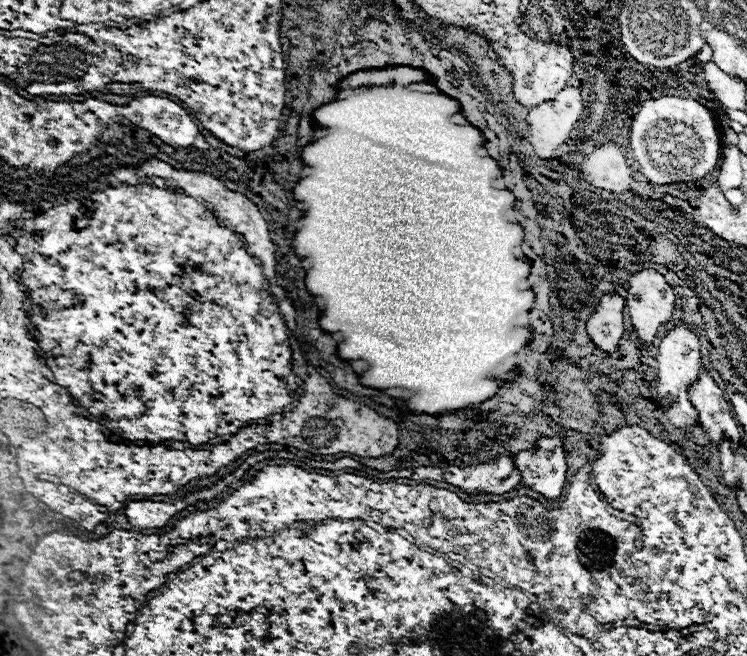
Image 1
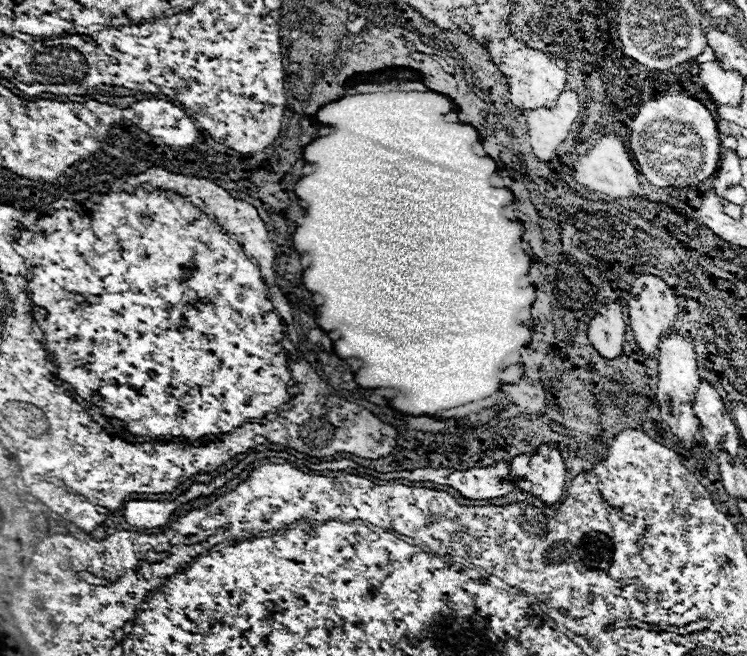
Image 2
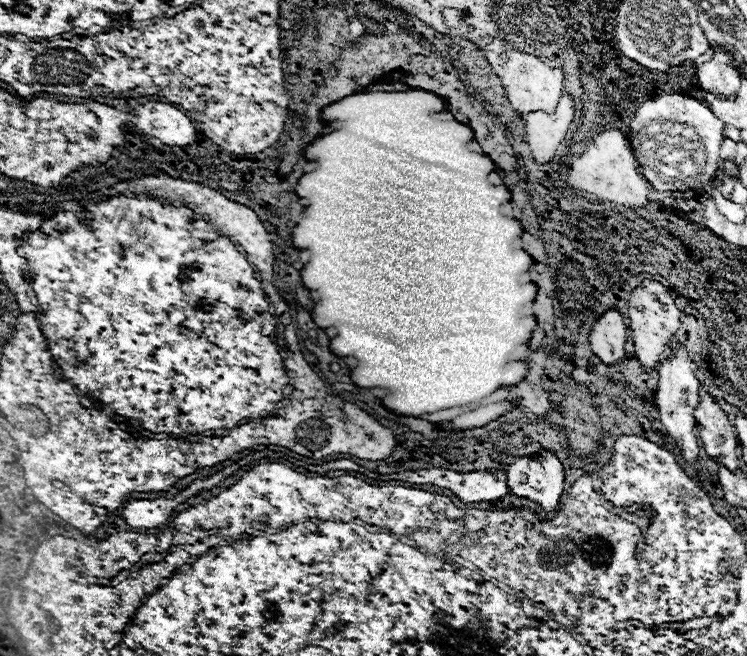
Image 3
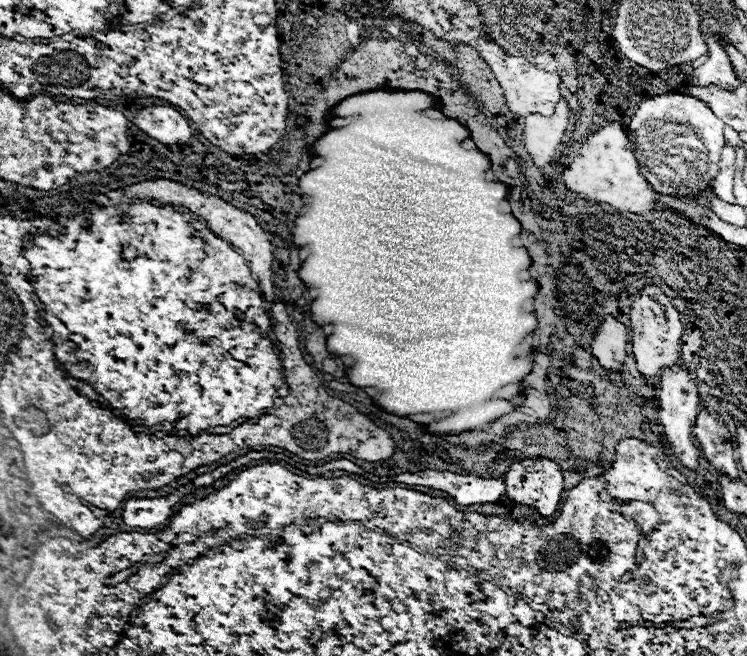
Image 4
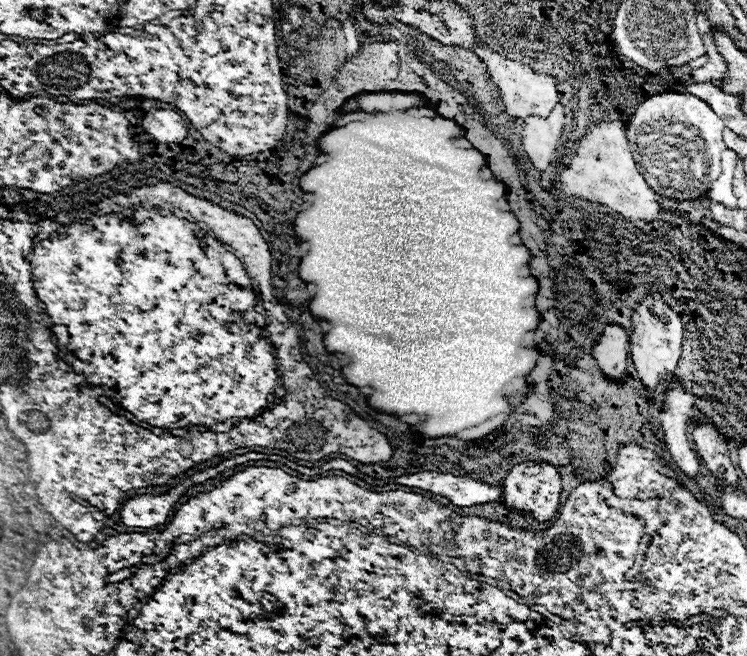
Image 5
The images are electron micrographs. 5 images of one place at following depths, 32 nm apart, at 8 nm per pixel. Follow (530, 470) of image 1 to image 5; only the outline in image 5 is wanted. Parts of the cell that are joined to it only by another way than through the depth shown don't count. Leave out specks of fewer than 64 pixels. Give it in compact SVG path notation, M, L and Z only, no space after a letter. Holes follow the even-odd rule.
M522 462L516 464L504 482L504 502L510 510L526 510L536 520L550 520L560 506L562 478L556 466L548 462Z

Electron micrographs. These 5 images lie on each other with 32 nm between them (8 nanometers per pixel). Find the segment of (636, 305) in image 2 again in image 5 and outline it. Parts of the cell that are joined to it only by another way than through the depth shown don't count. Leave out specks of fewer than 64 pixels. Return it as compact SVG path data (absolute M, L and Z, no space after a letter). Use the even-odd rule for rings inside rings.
M648 292L648 296L638 302L632 312L630 326L630 354L638 372L638 378L650 392L656 392L668 372L674 372L682 354L682 322L680 316L662 300L658 292Z

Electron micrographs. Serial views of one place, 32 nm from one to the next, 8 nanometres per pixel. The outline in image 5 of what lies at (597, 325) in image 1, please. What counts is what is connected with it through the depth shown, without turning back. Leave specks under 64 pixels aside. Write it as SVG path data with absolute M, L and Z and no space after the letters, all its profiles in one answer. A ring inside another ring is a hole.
M606 324L600 340L594 344L594 358L606 376L624 378L628 358L628 334L618 324Z

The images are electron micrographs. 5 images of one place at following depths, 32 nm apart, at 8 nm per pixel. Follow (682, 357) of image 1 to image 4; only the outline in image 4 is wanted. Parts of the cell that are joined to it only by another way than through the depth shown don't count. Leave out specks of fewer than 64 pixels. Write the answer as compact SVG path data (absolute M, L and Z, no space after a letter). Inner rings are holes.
M674 364L672 368L664 366L660 370L660 392L658 392L658 406L660 406L660 422L666 430L670 450L678 458L678 462L686 468L696 468L698 466L698 446L696 438L692 434L692 426L696 420L696 410L698 410L698 390L696 390L696 380L690 378L688 370L684 370L680 364Z

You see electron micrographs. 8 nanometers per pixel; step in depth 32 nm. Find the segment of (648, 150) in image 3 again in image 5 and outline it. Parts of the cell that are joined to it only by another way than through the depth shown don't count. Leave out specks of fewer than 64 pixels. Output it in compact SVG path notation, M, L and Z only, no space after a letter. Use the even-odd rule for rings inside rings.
M664 92L664 94L650 96L648 100L638 104L636 112L626 124L626 138L636 158L636 164L640 166L640 174L644 174L644 180L648 182L648 186L652 186L656 194L676 198L676 200L694 200L706 194L712 182L720 176L720 156L722 150L726 148L722 140L722 130L724 130L724 122L700 98L692 94Z

